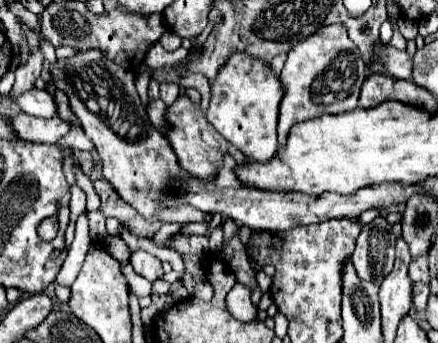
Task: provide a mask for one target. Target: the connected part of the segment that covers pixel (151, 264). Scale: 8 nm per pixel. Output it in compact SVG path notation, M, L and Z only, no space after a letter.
M133 251L129 261L131 261L135 273L141 275L141 277L145 275L145 279L149 279L149 281L157 281L163 275L161 261L147 251Z

